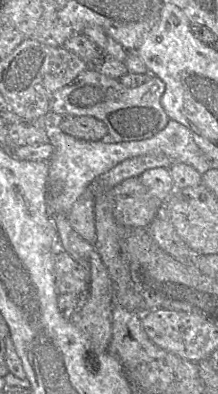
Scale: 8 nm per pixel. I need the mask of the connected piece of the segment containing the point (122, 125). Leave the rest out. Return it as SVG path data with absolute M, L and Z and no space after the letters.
M87 68L52 94L49 112L54 115L93 116L105 123L108 136L114 142L138 141L152 137L170 120L161 106L164 91L164 82L152 74L142 85L129 88L122 85L118 79Z

